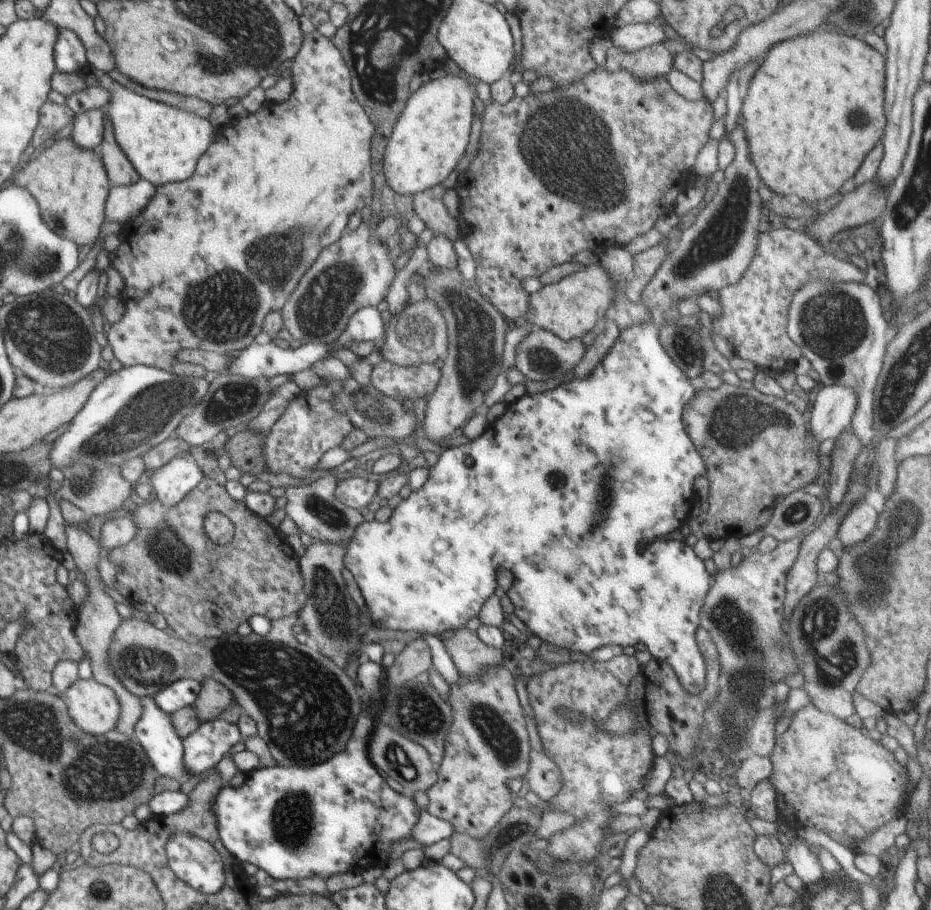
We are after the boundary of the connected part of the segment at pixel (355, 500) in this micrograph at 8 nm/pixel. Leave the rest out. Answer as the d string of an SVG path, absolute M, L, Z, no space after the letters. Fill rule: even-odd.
M351 473L339 479L334 494L338 500L342 501L342 504L358 510L372 502L372 499L377 495L379 486L379 482Z

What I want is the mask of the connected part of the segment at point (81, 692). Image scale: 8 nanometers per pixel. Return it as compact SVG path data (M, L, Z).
M79 678L63 692L62 700L82 738L91 740L115 728L120 712L116 695L94 678Z

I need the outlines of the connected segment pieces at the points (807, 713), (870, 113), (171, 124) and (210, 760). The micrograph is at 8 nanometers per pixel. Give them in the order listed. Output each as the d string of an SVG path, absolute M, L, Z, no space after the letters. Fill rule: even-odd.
M812 705L796 710L792 724L775 739L768 758L773 766L768 780L777 792L777 812L786 822L795 822L795 830L806 826L816 828L829 834L838 844L852 849L856 840L868 838L890 820L904 814L901 811L907 802L906 767L881 742L863 734L832 712L824 713Z
M818 28L808 34L800 33L795 37L774 43L769 49L764 62L757 68L745 95L742 97L741 112L744 116L744 128L752 164L757 168L762 183L768 185L774 192L778 192L778 194L798 192L800 198L806 198L806 200L811 200L822 206L824 201L839 197L838 190L842 188L842 184L856 174L868 152L876 146L876 142L883 136L887 123L886 118L884 118L886 60L882 54L878 54L875 49L872 50L868 44L864 44L863 40L839 34L836 30L827 30L826 28Z
M89 68L81 77L85 78L88 87L103 86L111 92L111 101L106 110L116 144L125 152L142 179L159 187L188 180L194 174L198 159L215 141L216 128L207 118L134 92L98 69Z
M219 718L209 722L202 722L192 734L189 734L182 740L183 762L190 773L196 776L202 775L207 769L214 769L237 742L241 742L237 724L230 724Z

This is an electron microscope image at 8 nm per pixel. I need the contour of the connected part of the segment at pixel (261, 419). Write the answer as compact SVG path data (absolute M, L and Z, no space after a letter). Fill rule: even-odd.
M294 381L283 383L273 392L268 402L261 408L260 414L250 421L247 427L266 437L270 428L282 416L290 401L298 397L299 394L300 388Z

